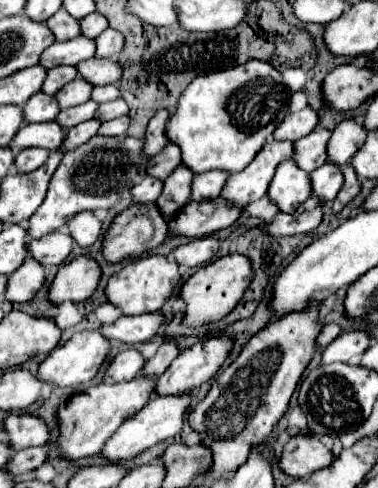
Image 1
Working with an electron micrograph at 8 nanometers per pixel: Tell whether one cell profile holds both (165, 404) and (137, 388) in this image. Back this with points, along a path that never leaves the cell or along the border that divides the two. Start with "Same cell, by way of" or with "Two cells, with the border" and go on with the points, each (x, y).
Two cells, with the border (112, 437), (121, 427), (121, 424), (124, 424), (128, 419), (132, 419), (138, 411), (141, 411), (142, 407), (148, 403), (151, 396), (156, 392)

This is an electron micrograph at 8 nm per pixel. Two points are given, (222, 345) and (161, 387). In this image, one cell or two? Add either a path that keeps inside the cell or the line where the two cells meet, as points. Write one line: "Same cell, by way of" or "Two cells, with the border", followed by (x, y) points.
Same cell, by way of (201, 373)

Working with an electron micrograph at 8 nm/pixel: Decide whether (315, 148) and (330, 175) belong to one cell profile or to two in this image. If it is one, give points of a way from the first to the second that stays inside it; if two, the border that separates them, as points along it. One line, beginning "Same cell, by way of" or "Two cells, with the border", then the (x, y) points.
Two cells, with the border (310, 174), (312, 173), (312, 171), (315, 171), (318, 167), (321, 167), (322, 165), (324, 165), (324, 163), (326, 163), (327, 160), (330, 159)

